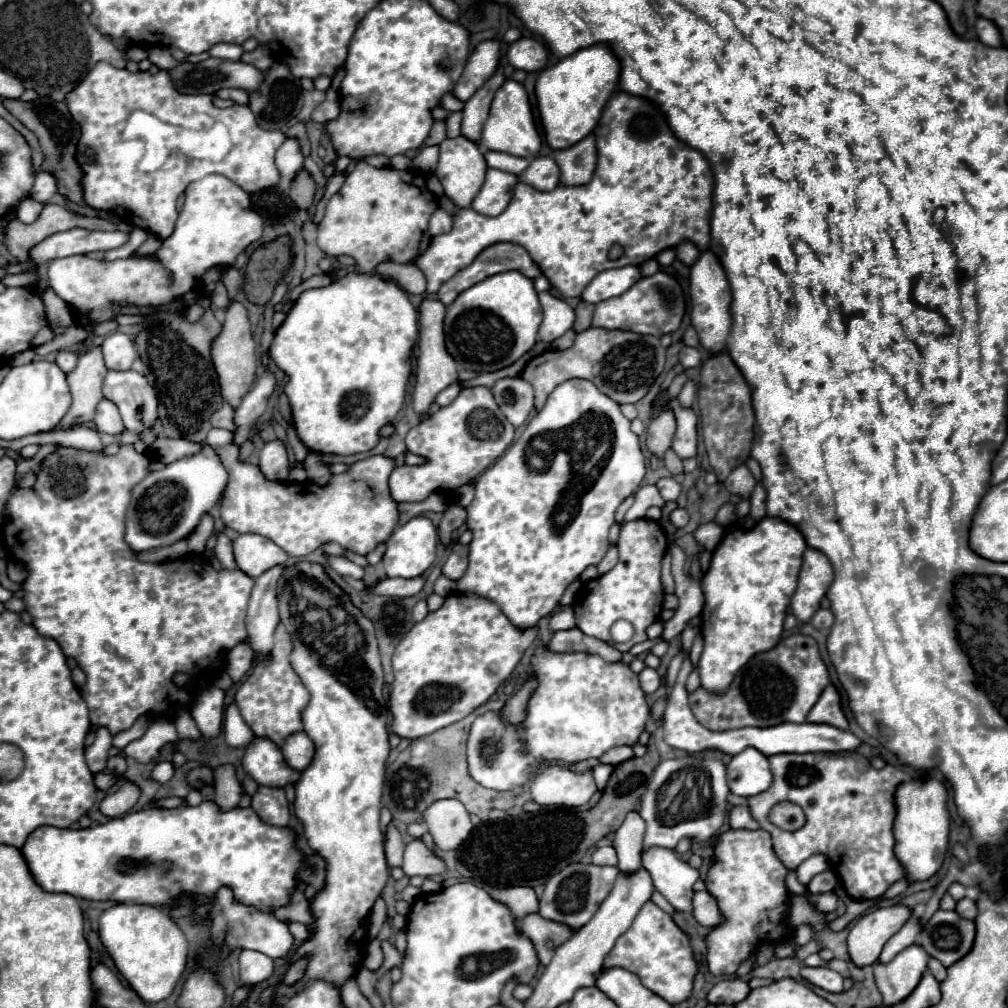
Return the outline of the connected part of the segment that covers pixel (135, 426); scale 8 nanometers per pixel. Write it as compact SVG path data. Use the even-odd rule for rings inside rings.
M108 371L102 391L118 407L126 431L142 435L158 421L158 397L144 375L136 371Z

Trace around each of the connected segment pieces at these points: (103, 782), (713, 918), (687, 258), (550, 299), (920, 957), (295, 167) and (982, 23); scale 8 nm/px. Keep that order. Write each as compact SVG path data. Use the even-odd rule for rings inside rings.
M96 773L94 775L94 783L102 791L108 791L114 785L114 781L116 781L116 775L114 773Z
M708 891L694 893L692 915L702 927L714 927L714 925L718 925L722 921L722 915L720 915L720 909L716 905L716 899Z
M680 243L678 247L676 247L676 257L684 263L684 265L694 265L696 263L696 259L700 257L700 253L698 253L698 249L692 245L692 243Z
M548 291L540 293L538 297L542 305L542 317L544 317L538 329L538 337L546 343L552 343L574 325L574 309L566 301L554 297Z
M918 945L906 947L890 963L874 963L874 979L884 997L884 1005L894 1005L908 997L926 971L926 963L928 955Z
M287 138L280 146L276 153L276 167L280 169L280 175L284 180L289 182L304 168L304 157L297 139Z
M978 17L978 21L976 21L976 33L978 33L978 39L984 45L988 45L988 47L1002 47L1004 45L1000 29L992 21L988 21L984 17Z

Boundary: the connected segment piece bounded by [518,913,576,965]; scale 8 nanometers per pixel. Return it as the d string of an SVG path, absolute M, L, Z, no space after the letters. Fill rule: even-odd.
M538 913L524 917L524 921L520 921L518 927L534 943L538 959L542 965L548 965L554 957L554 951L576 933L566 923L544 919Z

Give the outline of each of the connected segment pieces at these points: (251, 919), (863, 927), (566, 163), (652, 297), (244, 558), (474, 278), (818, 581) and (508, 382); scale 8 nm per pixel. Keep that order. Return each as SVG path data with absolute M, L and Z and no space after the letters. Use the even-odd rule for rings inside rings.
M220 887L216 893L218 905L222 907L222 913L228 921L228 931L226 931L226 943L228 943L228 951L234 947L242 947L242 949L256 949L262 951L264 955L276 959L276 957L288 957L292 951L292 943L294 937L288 931L288 925L284 921L278 921L276 917L272 917L266 911L260 911L252 905L244 905L238 903L232 889L228 887Z
M892 905L874 909L862 915L848 935L848 955L856 967L866 967L878 961L886 941L900 931L900 925L908 921L910 909Z
M588 135L576 145L556 151L554 159L560 165L562 185L584 185L592 179L596 169L596 137Z
M658 271L652 277L642 277L636 281L628 291L624 291L618 297L610 297L608 301L600 301L594 311L592 325L604 327L604 329L622 329L632 331L640 335L654 335L660 337L664 333L672 333L680 327L680 321L684 317L684 293L676 279L670 275Z
M244 533L234 541L234 559L246 575L258 577L272 565L284 565L288 553L284 553L278 545L272 545L266 537Z
M496 243L486 247L470 267L458 271L450 281L446 281L438 289L438 299L444 301L444 305L450 305L468 287L504 271L520 271L528 279L540 277L538 265L532 261L524 247L514 243Z
M806 549L802 557L802 569L798 575L798 587L792 595L792 613L800 623L812 619L812 615L820 607L820 599L824 597L828 585L832 583L834 571L824 553L816 549Z
M524 377L500 379L492 393L502 409L502 413L512 421L514 427L520 427L534 411L534 389Z

